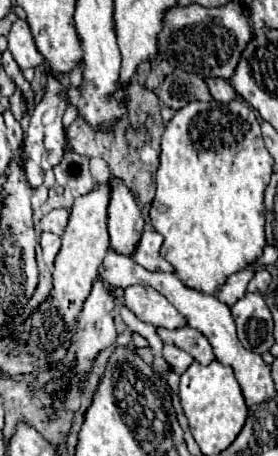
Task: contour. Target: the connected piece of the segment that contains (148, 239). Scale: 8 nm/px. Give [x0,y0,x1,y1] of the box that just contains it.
[131,230,173,272]

